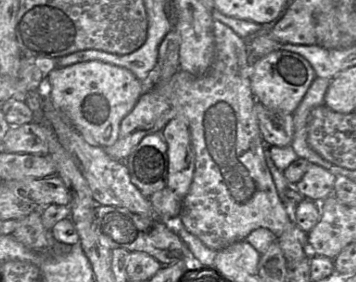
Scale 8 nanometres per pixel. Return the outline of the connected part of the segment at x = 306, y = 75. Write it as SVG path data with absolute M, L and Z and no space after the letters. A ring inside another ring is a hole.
M277 50L257 60L251 67L251 89L255 99L268 109L292 114L315 79L309 62L294 52Z

